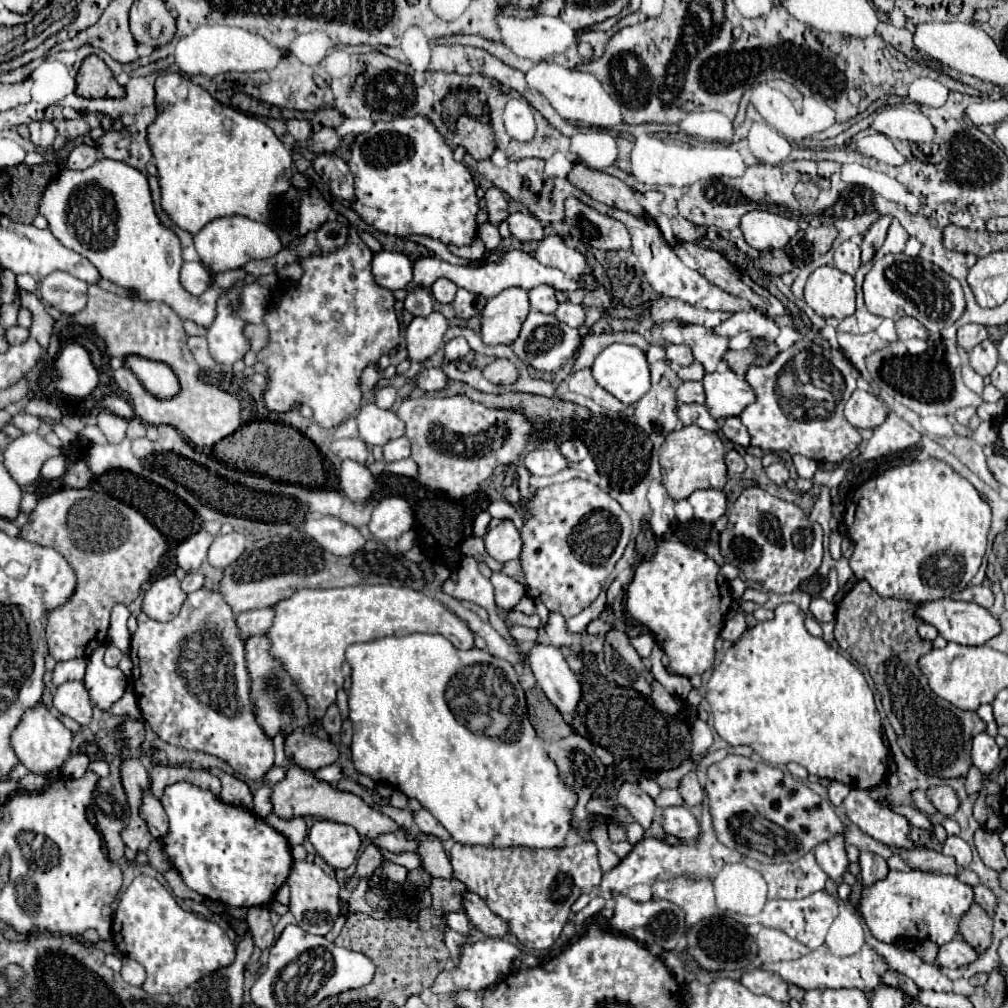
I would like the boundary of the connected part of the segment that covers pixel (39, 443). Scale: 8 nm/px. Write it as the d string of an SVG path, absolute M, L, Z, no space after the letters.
M37 432L23 434L3 450L3 466L7 466L7 472L19 486L25 486L37 480L43 462L55 454L61 454L61 448L49 446Z

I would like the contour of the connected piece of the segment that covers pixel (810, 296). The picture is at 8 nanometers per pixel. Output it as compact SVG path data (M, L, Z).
M817 268L805 284L805 302L823 318L843 320L855 312L853 276L833 268Z

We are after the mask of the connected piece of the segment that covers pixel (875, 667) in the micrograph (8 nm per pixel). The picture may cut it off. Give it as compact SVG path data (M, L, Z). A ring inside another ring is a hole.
M861 580L837 608L835 640L851 654L851 658L869 670L903 754L907 754L907 758L911 758L911 762L925 774L961 778L967 776L971 766L971 740L975 734L983 732L987 724L977 712L959 710L943 698L937 698L929 688L917 662L933 648L933 644L919 638L919 620L913 616L915 610L917 604L883 598L871 590L869 582Z

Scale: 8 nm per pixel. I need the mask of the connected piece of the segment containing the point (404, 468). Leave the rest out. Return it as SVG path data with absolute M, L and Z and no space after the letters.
M403 458L403 460L399 460L399 462L391 462L391 464L387 464L385 472L416 478L418 475L418 467L411 458Z

